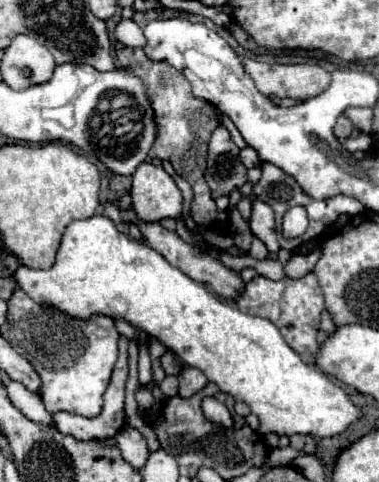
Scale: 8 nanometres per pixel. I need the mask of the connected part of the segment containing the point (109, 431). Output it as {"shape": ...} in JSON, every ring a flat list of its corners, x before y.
{"shape":[[121,337,119,341,119,361,113,369,113,377,111,377,111,383,109,383,109,389,105,391,105,403,103,403,103,411,97,415,97,417,79,417,79,415,73,415,73,413,55,413,55,427,65,433,65,435,73,435,75,439,79,441,91,441,91,439,105,439,105,437,115,437,123,427,125,427,125,383,127,383,127,339]]}

